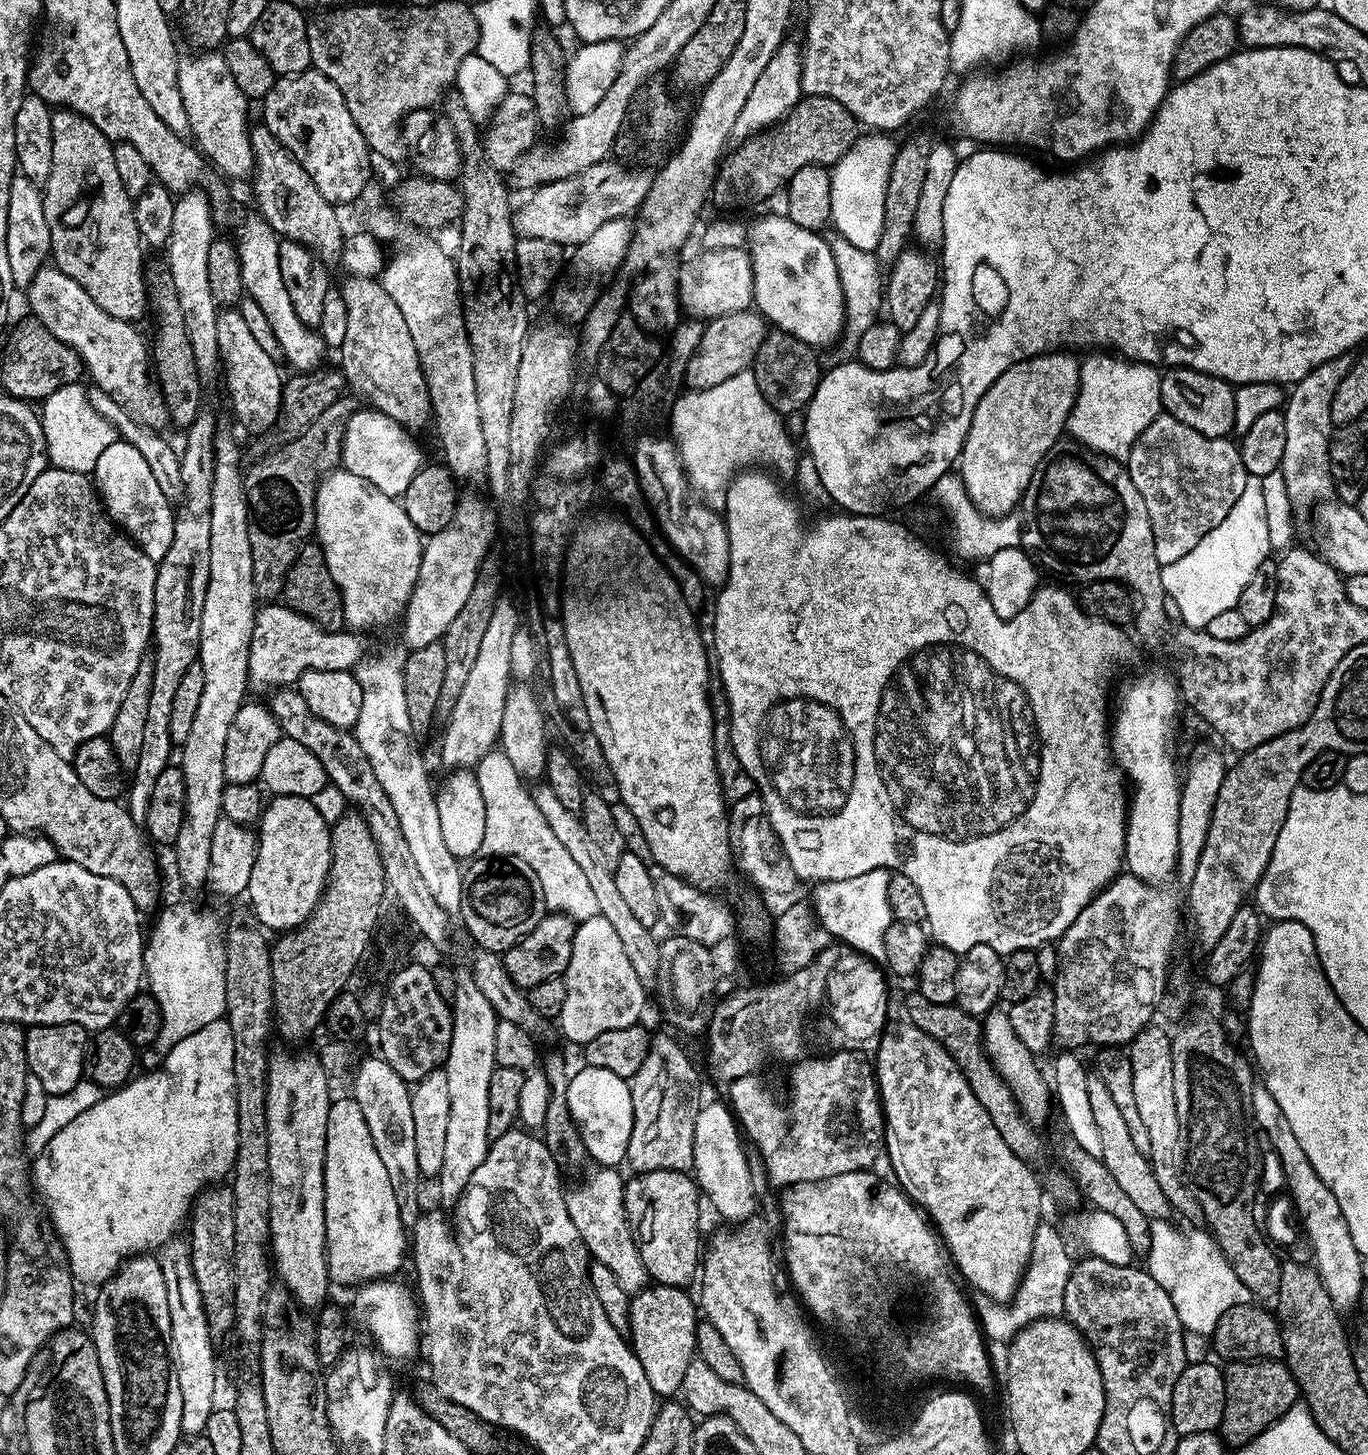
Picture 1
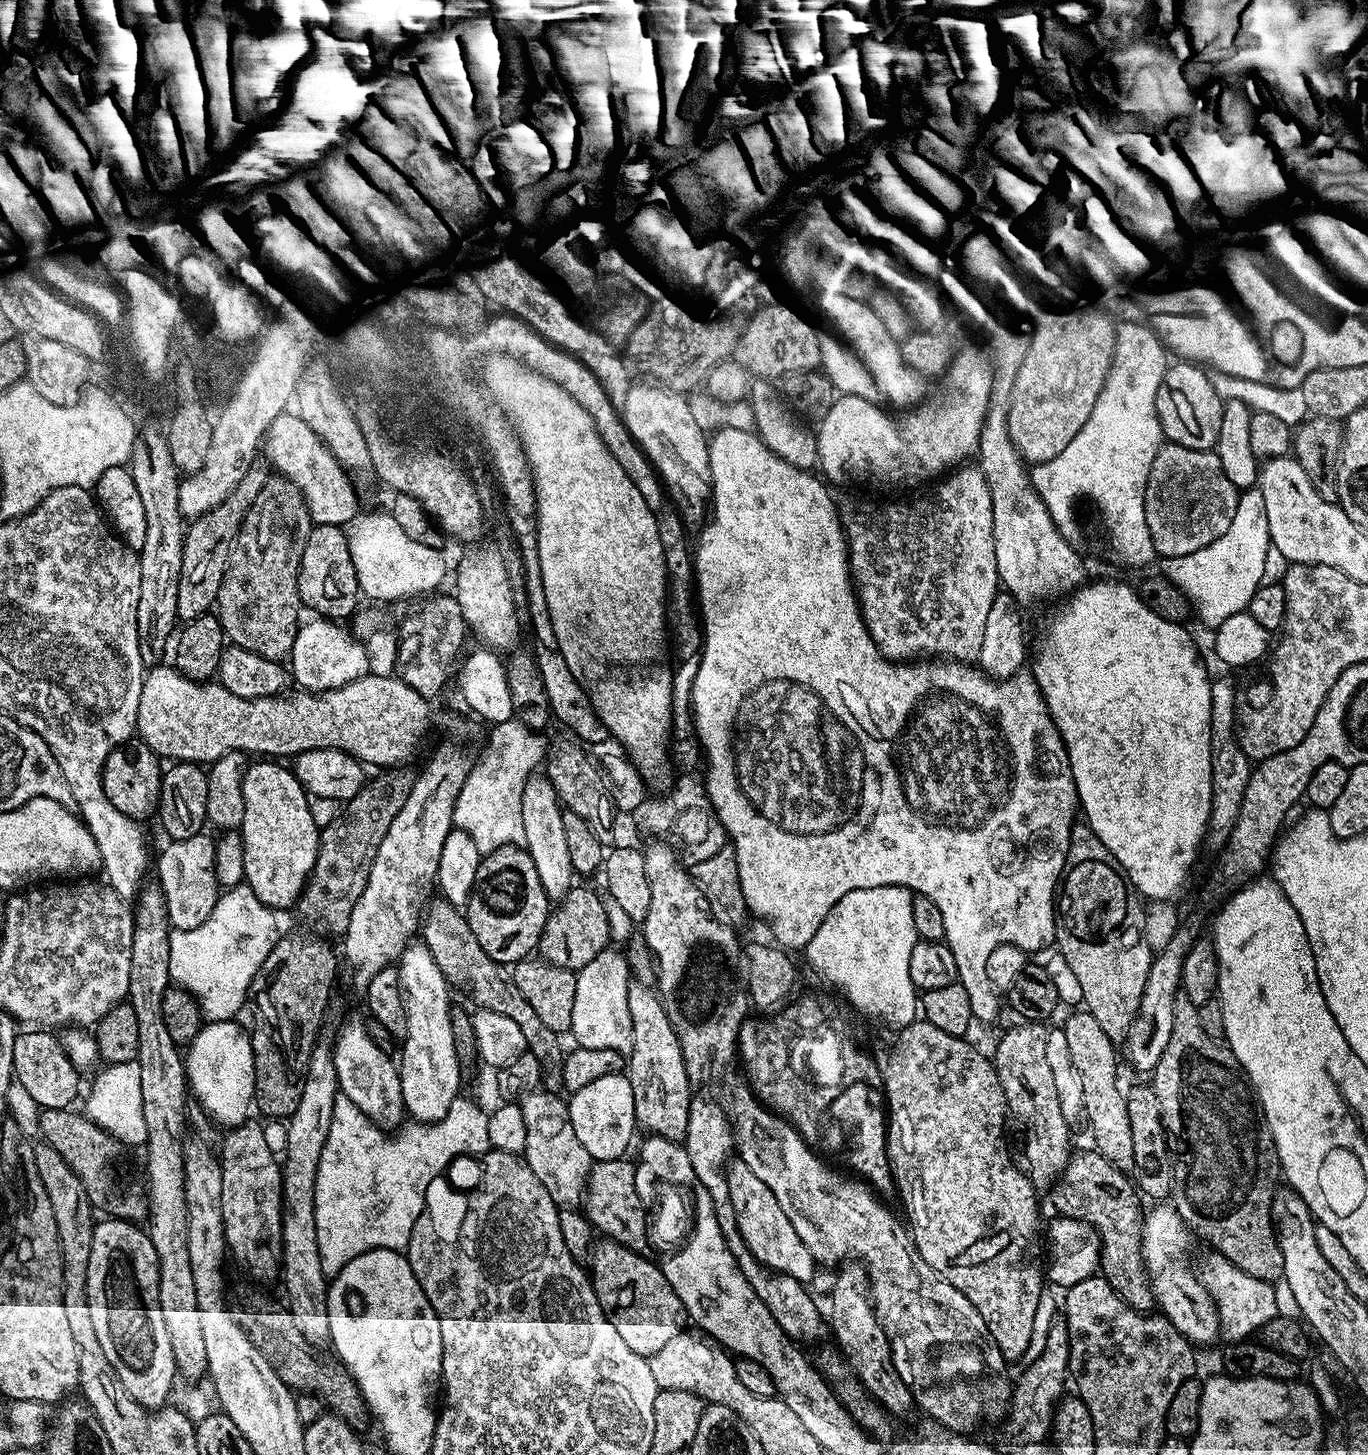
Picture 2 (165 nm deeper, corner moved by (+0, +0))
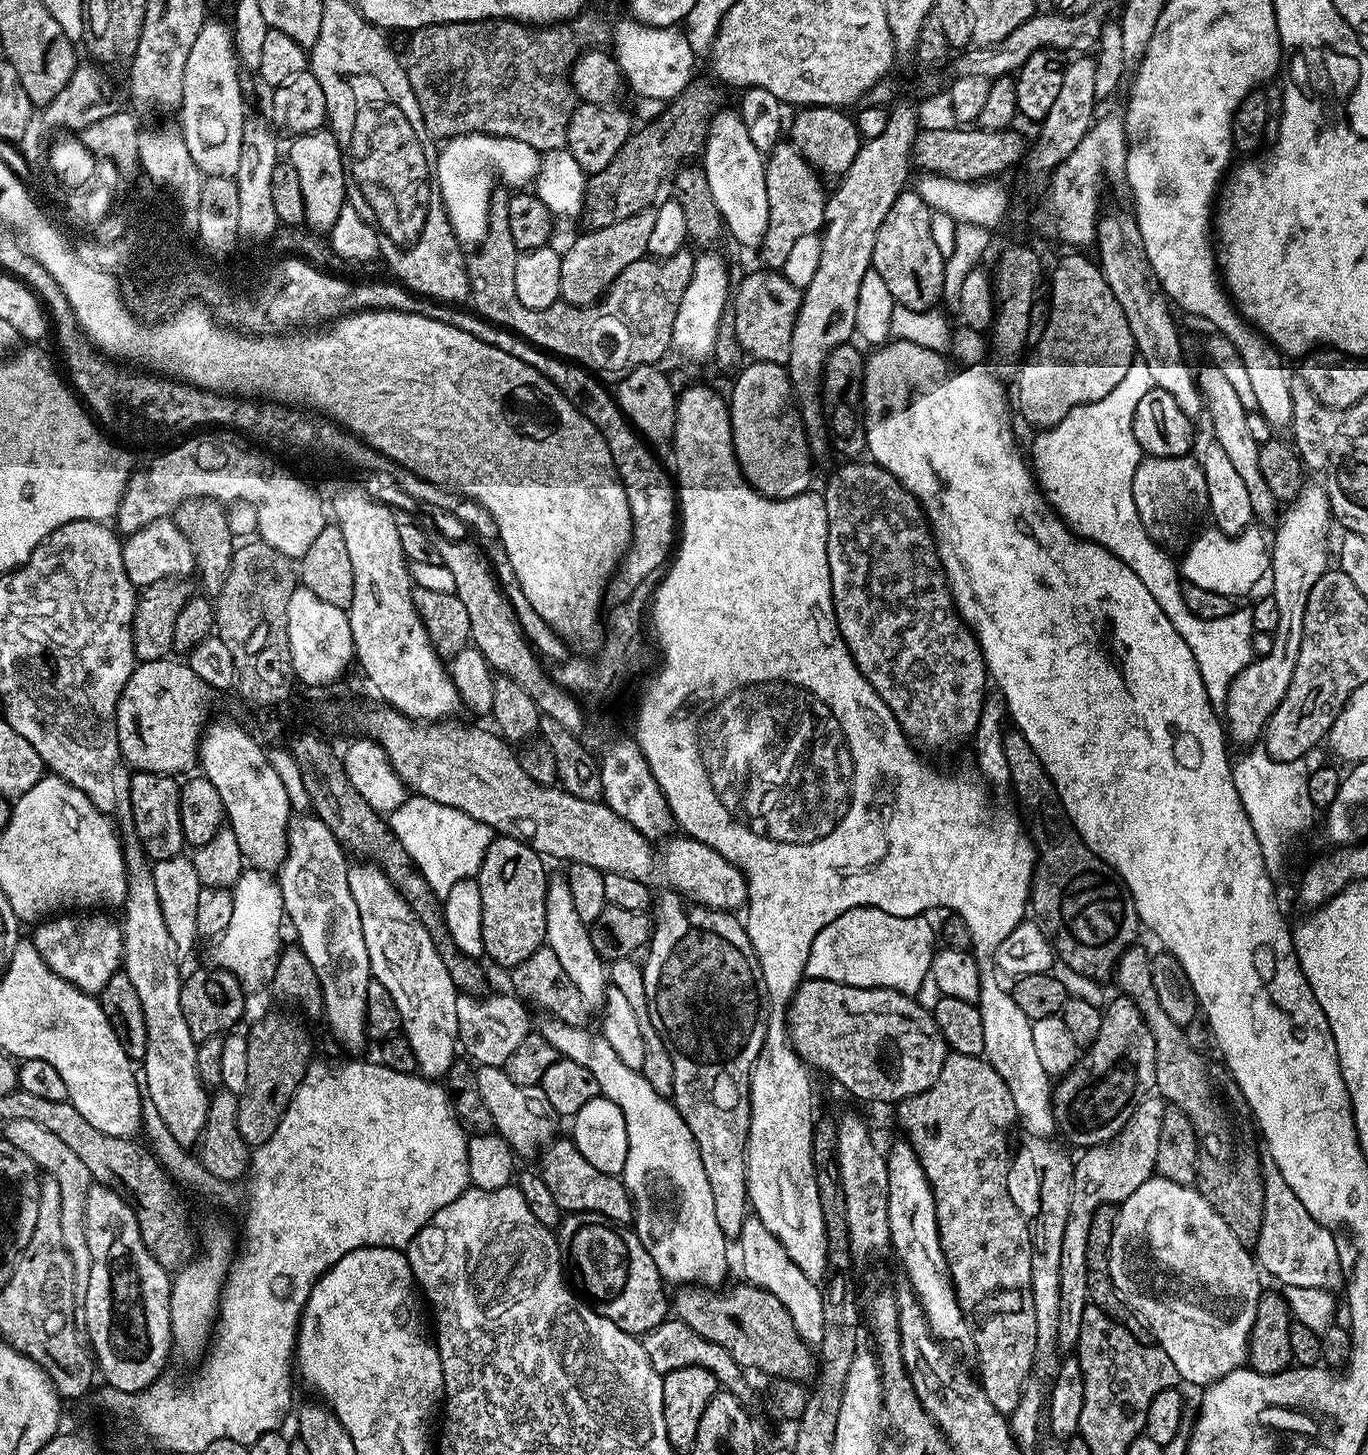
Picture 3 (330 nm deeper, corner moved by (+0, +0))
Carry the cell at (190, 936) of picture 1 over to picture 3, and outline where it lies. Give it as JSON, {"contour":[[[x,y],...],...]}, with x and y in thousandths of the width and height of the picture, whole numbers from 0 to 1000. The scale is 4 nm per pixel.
{"contour":[[[189,598],[178,599],[171,609],[170,616],[171,629],[168,631],[168,636],[165,636],[164,641],[154,649],[154,662],[171,669],[179,682],[184,683],[198,674],[205,660],[205,632],[206,635],[208,632],[208,621],[204,607]]]}

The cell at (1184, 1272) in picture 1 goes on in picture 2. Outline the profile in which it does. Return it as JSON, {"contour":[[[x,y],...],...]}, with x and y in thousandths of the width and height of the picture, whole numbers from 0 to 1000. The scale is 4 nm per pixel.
{"contour":[[[885,862],[880,866],[880,869],[876,871],[877,880],[882,884],[889,896],[892,904],[892,918],[898,922],[909,922],[914,917],[920,916],[931,905],[936,904],[933,882],[915,878],[902,870],[895,863]]]}

